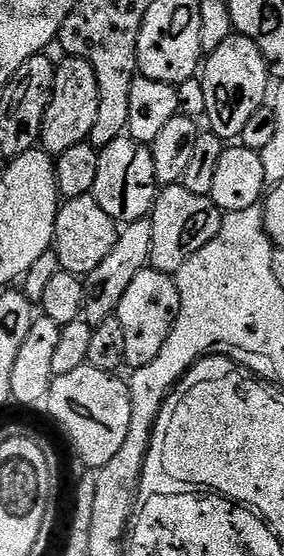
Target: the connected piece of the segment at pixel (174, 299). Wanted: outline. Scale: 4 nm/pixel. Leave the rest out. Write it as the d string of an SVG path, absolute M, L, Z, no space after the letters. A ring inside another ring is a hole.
M145 269L130 281L126 293L122 293L122 301L118 305L115 316L122 321L122 330L126 337L125 364L135 369L142 365L150 365L154 357L166 345L166 337L170 337L170 329L180 312L180 294L175 278L167 271Z

